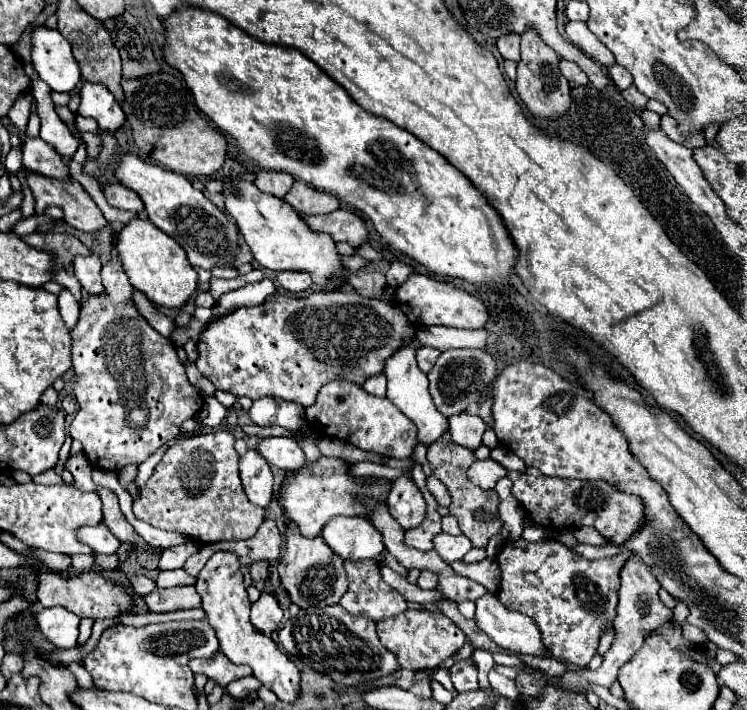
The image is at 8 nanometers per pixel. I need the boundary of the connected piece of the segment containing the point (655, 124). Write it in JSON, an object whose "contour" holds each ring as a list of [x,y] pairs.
{"contour":[[[644,110],[644,112],[641,114],[641,118],[644,122],[644,129],[646,132],[648,132],[648,130],[657,130],[660,128],[661,116],[657,113]]]}

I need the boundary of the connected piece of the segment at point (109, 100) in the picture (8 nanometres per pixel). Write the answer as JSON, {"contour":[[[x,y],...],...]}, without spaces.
{"contour":[[[82,82],[78,114],[94,118],[100,128],[112,132],[116,132],[124,124],[124,112],[114,94],[98,82]]]}

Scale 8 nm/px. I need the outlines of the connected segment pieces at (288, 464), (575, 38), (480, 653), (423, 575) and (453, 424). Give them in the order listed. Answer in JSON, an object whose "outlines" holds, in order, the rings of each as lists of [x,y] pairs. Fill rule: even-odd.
{"outlines":[[[[286,436],[260,438],[256,450],[266,458],[266,462],[270,462],[270,466],[282,468],[286,472],[298,470],[306,462],[304,452],[296,444],[296,440],[294,438],[286,438]]],[[[568,22],[566,24],[566,36],[570,38],[570,42],[580,48],[586,56],[590,56],[592,60],[596,60],[602,66],[610,66],[614,62],[612,52],[608,52],[600,40],[588,30],[586,22]]],[[[477,648],[473,651],[473,654],[474,656],[472,656],[472,658],[474,659],[478,667],[479,688],[481,690],[488,690],[488,692],[492,692],[490,683],[488,681],[488,673],[494,666],[494,661],[491,653],[486,650],[482,650],[481,648]]],[[[422,570],[420,572],[420,578],[418,578],[418,586],[424,588],[424,590],[432,590],[438,586],[438,578],[436,574],[432,574],[430,570]]],[[[458,414],[450,418],[450,436],[456,444],[468,446],[476,450],[482,444],[482,434],[486,430],[486,424],[480,416],[476,414]]]]}

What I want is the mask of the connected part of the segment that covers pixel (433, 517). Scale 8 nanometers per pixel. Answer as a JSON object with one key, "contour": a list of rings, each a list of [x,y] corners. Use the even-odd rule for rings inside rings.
{"contour":[[[424,488],[422,494],[424,494],[426,504],[428,504],[426,518],[424,518],[424,522],[420,526],[404,532],[404,544],[412,546],[412,548],[418,548],[418,550],[432,550],[432,536],[442,530],[440,528],[440,514],[436,512],[438,504],[432,498],[432,494],[428,492],[428,488]]]}

